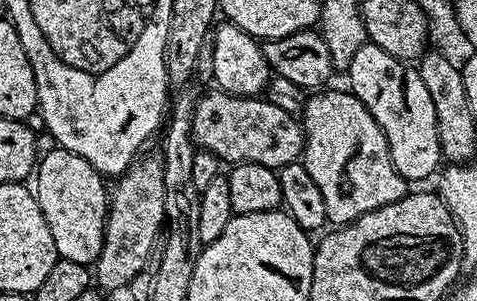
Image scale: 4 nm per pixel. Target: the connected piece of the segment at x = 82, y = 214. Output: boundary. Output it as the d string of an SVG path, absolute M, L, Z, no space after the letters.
M60 148L41 154L35 167L37 203L51 228L58 258L75 260L75 264L92 267L105 239L105 217L109 214L106 179L83 156Z

